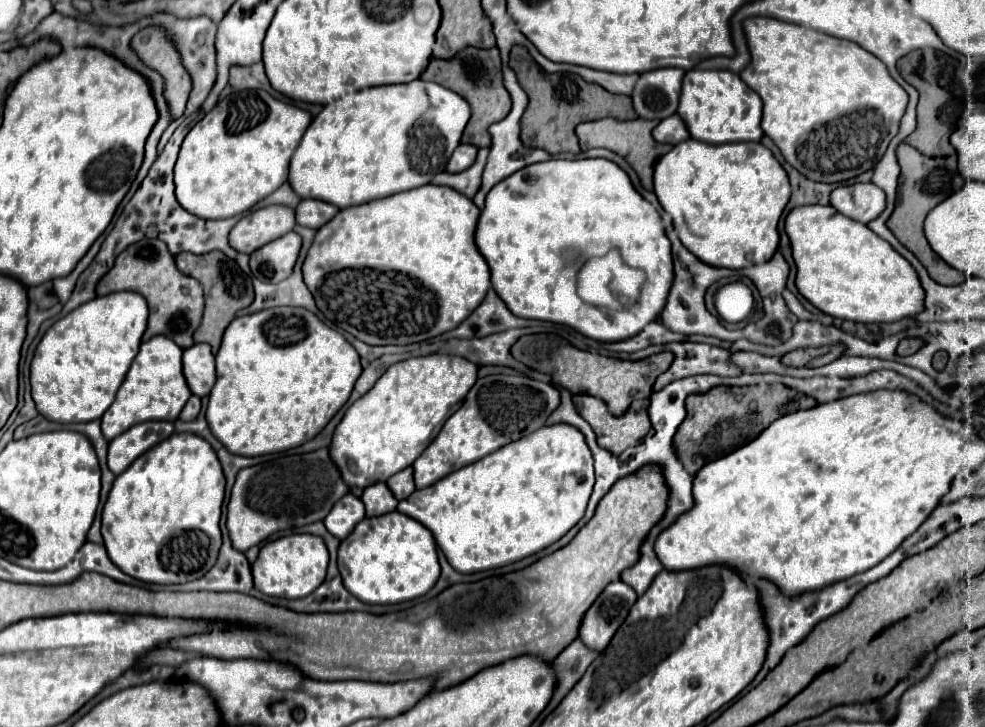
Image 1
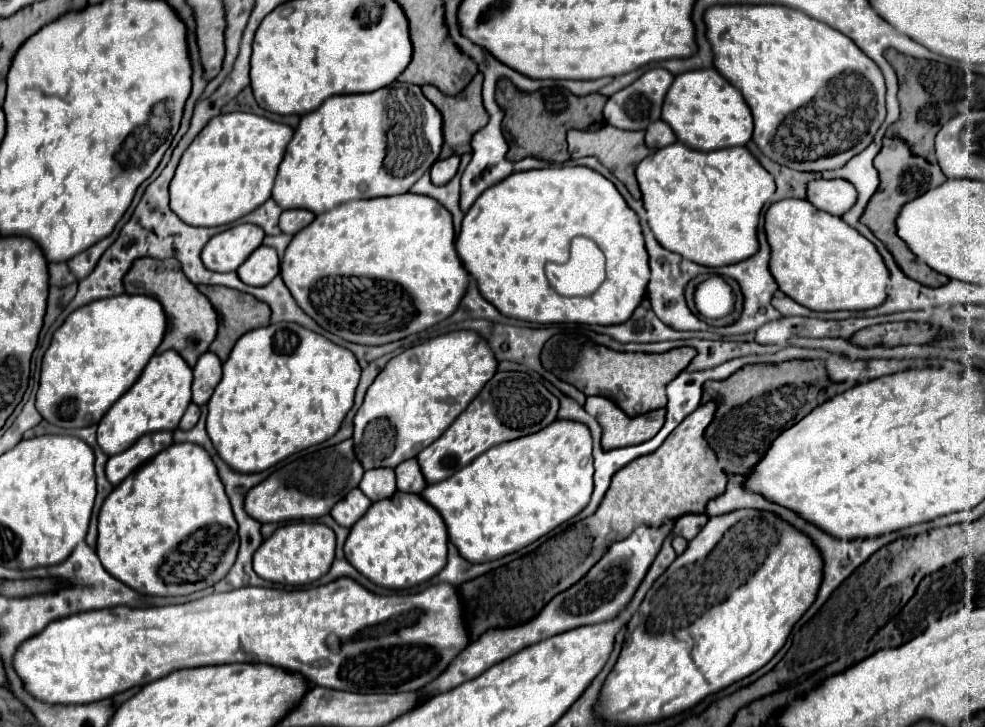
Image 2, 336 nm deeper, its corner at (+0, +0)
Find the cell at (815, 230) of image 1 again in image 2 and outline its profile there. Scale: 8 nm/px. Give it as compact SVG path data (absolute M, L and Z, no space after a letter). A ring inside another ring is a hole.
M787 198L769 206L765 214L765 230L771 246L771 274L777 278L779 290L801 306L809 310L867 310L885 302L889 270L881 254L865 236L847 226L839 216L817 210L807 200Z

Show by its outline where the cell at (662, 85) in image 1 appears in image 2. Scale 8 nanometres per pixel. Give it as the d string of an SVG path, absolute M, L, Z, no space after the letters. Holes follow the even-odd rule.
M651 68L651 70L647 70L639 80L635 80L627 88L615 92L607 100L603 116L615 128L621 128L621 130L645 130L651 122L661 118L661 106L663 106L663 100L667 96L669 86L673 84L673 78L675 76L669 70L665 70L665 68Z

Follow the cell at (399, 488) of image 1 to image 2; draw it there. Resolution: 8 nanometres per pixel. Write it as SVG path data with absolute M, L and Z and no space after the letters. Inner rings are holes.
M415 458L407 460L407 462L401 462L397 468L395 468L395 474L397 474L397 488L401 492L413 492L413 494L419 494L427 482L419 470L419 464Z

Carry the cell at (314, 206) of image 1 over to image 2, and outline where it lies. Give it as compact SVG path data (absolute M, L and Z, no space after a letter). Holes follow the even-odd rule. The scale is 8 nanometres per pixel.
M283 210L281 218L279 218L279 226L285 234L297 234L305 226L309 226L313 222L313 218L315 218L315 214L309 210Z

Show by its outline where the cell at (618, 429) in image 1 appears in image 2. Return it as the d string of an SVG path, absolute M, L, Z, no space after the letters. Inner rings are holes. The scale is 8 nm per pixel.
M589 396L585 402L585 410L595 416L603 428L603 450L615 450L647 442L661 430L665 422L665 408L629 418L609 398L603 396Z

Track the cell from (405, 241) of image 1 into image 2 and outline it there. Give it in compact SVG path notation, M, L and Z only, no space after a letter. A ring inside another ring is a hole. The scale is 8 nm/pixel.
M399 194L387 198L353 200L323 212L293 236L281 262L281 276L297 304L321 328L343 340L379 346L423 332L449 318L467 292L469 272L455 252L451 212L431 196Z

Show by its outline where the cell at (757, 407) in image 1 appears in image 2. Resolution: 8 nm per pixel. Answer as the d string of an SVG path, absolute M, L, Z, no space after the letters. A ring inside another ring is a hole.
M791 360L775 366L743 366L727 380L703 384L703 404L707 400L717 404L715 418L705 430L705 442L727 474L747 472L783 430L797 424L815 406L831 400L851 386L853 382L831 382L823 364L809 360Z

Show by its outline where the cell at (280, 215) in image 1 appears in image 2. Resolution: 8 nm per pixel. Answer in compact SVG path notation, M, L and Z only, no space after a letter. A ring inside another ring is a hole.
M237 224L207 242L203 264L215 272L237 270L263 242L265 232L257 224Z

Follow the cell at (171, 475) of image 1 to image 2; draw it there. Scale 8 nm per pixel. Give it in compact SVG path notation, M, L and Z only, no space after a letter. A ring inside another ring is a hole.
M171 444L139 470L129 474L105 498L99 512L97 556L103 568L141 594L183 596L219 582L233 566L239 550L237 522L225 486L205 448L197 444Z

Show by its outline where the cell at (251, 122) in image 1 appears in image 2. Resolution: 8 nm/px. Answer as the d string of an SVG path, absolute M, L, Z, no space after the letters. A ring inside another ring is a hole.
M251 112L219 114L207 122L181 156L171 180L171 210L189 226L223 226L271 198L273 182L293 128Z

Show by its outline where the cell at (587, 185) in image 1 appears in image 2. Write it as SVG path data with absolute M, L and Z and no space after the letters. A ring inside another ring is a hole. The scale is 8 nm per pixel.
M551 165L543 169L515 172L503 182L487 188L463 218L463 226L457 236L457 254L467 272L477 280L487 302L509 318L533 324L623 324L641 304L649 284L649 254L637 214L627 206L613 182L587 166ZM573 236L591 238L607 258L607 278L603 286L587 298L565 298L557 294L549 286L543 270L551 260L563 262L569 258L569 242Z

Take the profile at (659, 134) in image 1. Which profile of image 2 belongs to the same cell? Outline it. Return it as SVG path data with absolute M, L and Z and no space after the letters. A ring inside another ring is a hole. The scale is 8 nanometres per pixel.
M659 120L659 122L653 122L653 124L647 128L645 144L647 144L649 148L659 150L659 148L669 146L669 144L673 144L673 142L677 142L677 136L675 136L673 128L671 128L667 122Z

